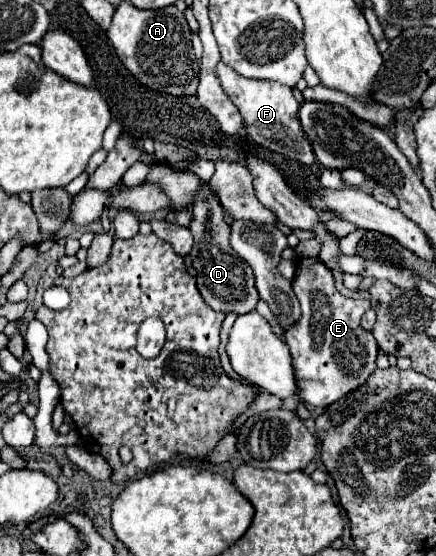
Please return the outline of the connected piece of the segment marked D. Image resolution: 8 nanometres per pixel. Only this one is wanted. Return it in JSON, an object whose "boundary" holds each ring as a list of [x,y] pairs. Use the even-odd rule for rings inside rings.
{"boundary":[[[206,186],[202,194],[204,198],[194,200],[194,206],[192,206],[194,216],[190,222],[190,230],[194,234],[194,250],[190,252],[190,256],[192,256],[192,266],[198,272],[196,274],[198,290],[212,310],[236,312],[236,314],[252,312],[258,302],[254,272],[250,264],[244,262],[230,246],[230,224],[224,218],[224,208],[218,202],[214,190]]]}

